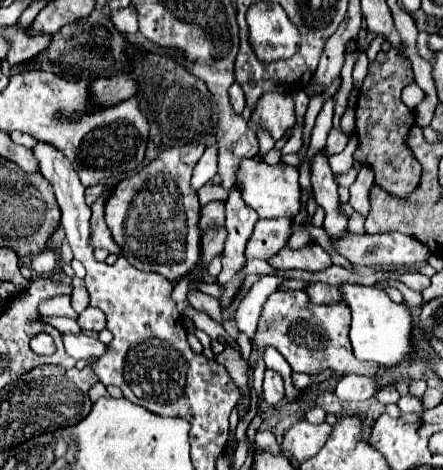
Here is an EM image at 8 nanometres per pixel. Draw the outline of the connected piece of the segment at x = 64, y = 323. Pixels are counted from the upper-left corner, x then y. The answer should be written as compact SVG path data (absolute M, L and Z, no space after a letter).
M41 317L45 323L53 325L62 334L78 334L81 332L76 320L67 317Z

